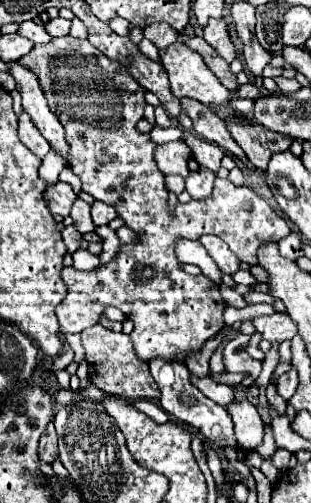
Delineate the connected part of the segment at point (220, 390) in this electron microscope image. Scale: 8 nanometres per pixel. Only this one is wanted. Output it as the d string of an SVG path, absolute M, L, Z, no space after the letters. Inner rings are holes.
M191 376L191 382L193 382L207 398L211 398L213 402L217 402L217 404L221 404L221 406L229 406L231 400L233 400L233 388L229 388L227 384L213 382L209 376L205 376L205 378L195 378L195 376Z

